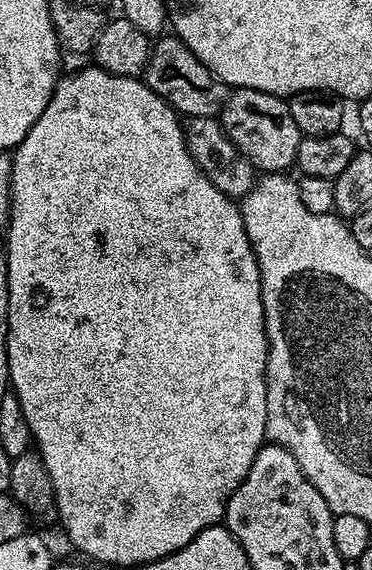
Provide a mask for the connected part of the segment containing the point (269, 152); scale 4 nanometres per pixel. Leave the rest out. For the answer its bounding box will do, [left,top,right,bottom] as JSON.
[221,89,301,174]

